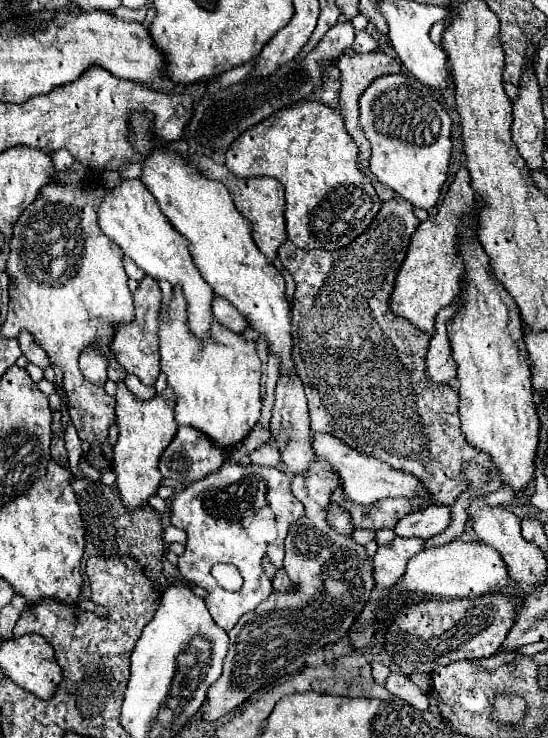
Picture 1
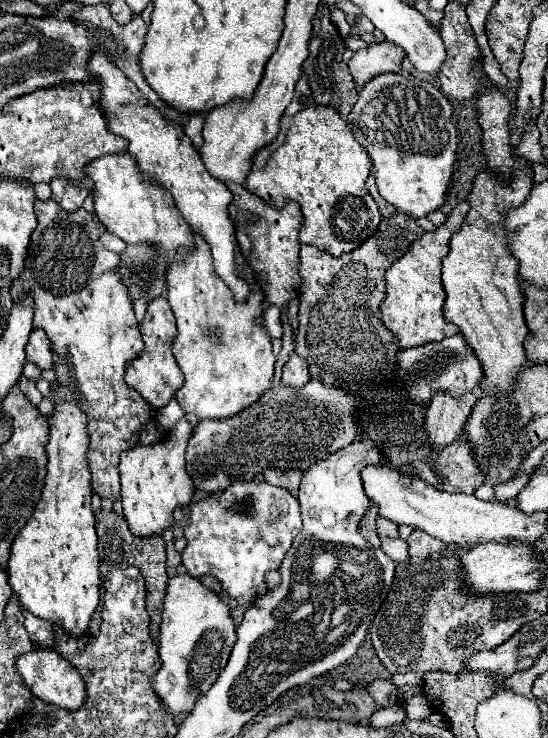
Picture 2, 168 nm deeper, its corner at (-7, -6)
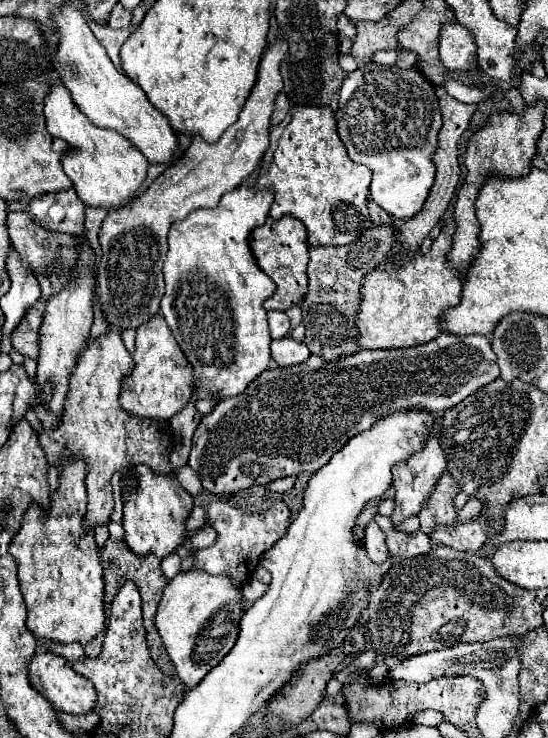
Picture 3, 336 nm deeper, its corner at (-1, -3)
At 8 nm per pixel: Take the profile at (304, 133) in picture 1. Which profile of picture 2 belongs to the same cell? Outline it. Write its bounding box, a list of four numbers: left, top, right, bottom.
[245,106,381,256]

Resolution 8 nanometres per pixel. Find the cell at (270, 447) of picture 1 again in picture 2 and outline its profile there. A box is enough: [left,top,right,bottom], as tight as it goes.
[263,470,301,492]

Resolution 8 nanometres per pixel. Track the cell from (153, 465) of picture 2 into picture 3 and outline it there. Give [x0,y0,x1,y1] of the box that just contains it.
[121,463,193,559]

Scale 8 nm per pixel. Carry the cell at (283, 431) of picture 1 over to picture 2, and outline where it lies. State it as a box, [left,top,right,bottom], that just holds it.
[281,352,309,386]

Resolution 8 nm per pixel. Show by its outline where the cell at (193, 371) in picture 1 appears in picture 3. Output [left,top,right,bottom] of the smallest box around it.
[161,185,275,401]

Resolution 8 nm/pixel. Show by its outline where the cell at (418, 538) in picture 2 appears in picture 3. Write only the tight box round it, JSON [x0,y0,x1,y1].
[374,514,431,559]

